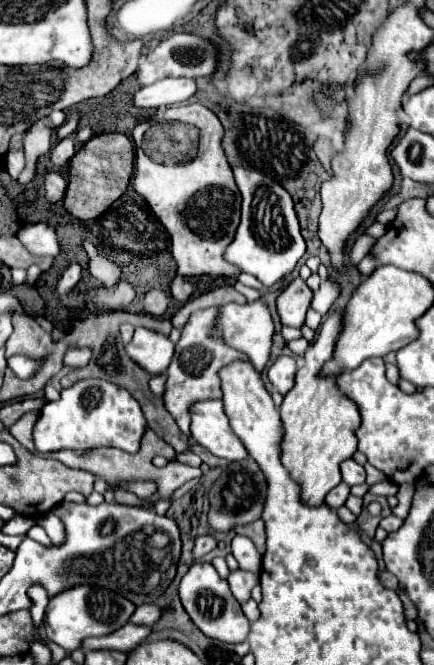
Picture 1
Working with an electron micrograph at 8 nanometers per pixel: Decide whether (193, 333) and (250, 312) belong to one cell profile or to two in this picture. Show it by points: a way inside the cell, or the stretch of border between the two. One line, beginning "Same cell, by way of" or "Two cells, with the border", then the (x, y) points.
Two cells, with the border (220, 308), (216, 318), (215, 329), (229, 347), (245, 353), (248, 360)

